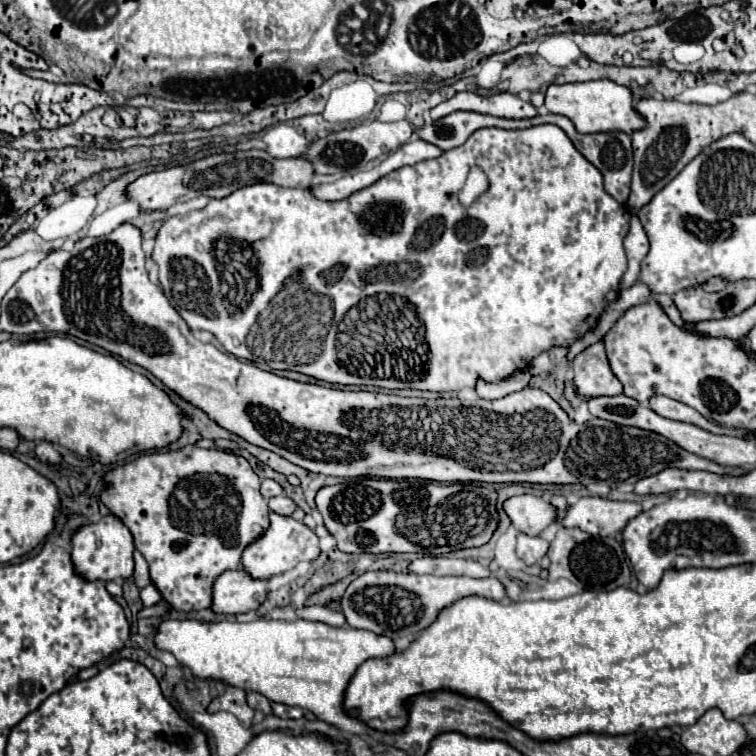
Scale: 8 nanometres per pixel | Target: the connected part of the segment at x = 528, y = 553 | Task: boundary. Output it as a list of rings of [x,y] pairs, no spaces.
[[[521,533],[517,537],[517,555],[527,563],[527,565],[535,565],[539,563],[539,559],[543,559],[549,551],[549,543],[543,537],[529,537],[525,533]]]

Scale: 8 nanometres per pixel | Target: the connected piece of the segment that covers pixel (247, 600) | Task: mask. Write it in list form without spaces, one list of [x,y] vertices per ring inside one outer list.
[[[225,571],[213,583],[211,609],[219,615],[237,615],[255,611],[267,597],[267,581],[251,579],[245,571]]]

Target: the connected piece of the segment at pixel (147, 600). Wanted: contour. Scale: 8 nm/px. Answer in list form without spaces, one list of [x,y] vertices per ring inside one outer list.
[[[150,583],[140,590],[140,599],[144,607],[150,607],[155,603],[158,603],[162,599],[162,596],[158,589],[152,583]]]

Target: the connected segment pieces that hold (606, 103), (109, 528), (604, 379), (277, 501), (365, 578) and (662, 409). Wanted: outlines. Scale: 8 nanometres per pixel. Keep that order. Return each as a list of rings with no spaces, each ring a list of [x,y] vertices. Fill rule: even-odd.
[[[609,79],[601,81],[585,81],[585,83],[565,83],[565,85],[551,85],[545,93],[545,107],[551,113],[569,117],[579,133],[609,133],[609,131],[623,131],[627,135],[641,131],[645,127],[645,117],[637,113],[633,105],[631,89],[617,85]]]
[[[107,515],[95,525],[85,525],[73,535],[73,565],[81,577],[87,581],[113,581],[113,579],[131,579],[135,561],[133,561],[133,535],[129,529],[115,517]]]
[[[599,341],[573,359],[575,387],[583,397],[599,395],[619,395],[623,391],[621,381],[613,375],[605,345]]]
[[[285,495],[271,497],[271,499],[267,501],[267,505],[269,505],[271,511],[275,511],[275,513],[279,513],[279,515],[291,515],[291,513],[295,511],[295,507],[297,507],[297,505],[295,505],[289,497],[285,497]]]
[[[367,571],[359,575],[343,593],[341,597],[341,613],[347,619],[349,627],[355,629],[367,629],[377,635],[385,635],[389,639],[399,639],[407,635],[417,635],[427,625],[431,625],[437,617],[437,611],[451,605],[453,601],[467,597],[467,595],[481,595],[493,601],[505,599],[505,589],[495,577],[487,579],[471,579],[471,577],[437,577],[437,575],[415,575],[415,573],[393,573],[393,571]]]
[[[655,395],[649,399],[649,407],[659,413],[661,417],[665,419],[673,419],[673,421],[683,421],[683,423],[691,423],[691,425],[697,425],[709,433],[719,433],[719,435],[731,435],[731,437],[747,437],[749,431],[745,429],[727,429],[727,427],[721,427],[721,425],[715,425],[711,421],[707,421],[699,411],[679,403],[679,401],[673,401],[665,395]]]

